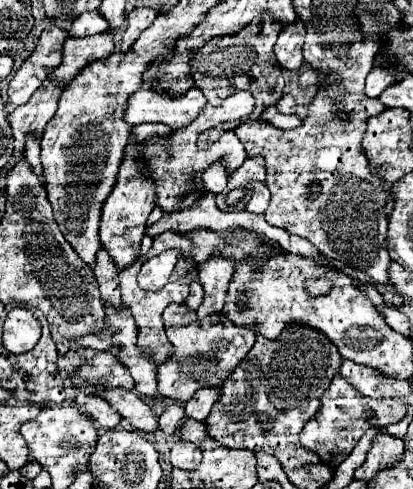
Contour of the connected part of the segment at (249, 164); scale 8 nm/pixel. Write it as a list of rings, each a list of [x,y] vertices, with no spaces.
[[[261,157],[247,159],[247,161],[229,177],[229,183],[227,183],[225,191],[217,195],[217,203],[225,203],[227,193],[229,193],[233,187],[249,187],[249,183],[251,183],[253,179],[265,181],[265,159],[261,159]]]

